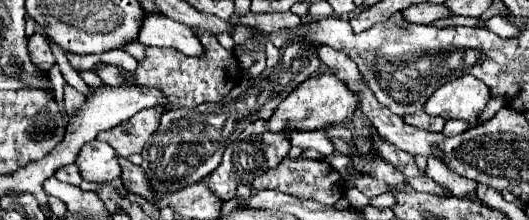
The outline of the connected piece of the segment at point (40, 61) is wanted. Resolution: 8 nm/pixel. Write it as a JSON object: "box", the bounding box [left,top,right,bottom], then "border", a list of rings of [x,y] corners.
{"box":[29,32,55,72],"border":[[[35,32],[31,38],[29,38],[29,56],[31,60],[35,62],[37,68],[43,68],[45,72],[51,70],[51,66],[55,64],[55,58],[49,50],[49,42],[47,42],[47,36],[43,32]]]}

